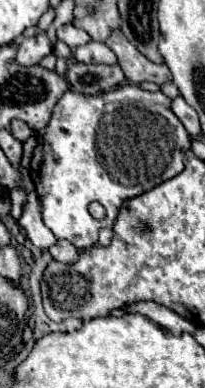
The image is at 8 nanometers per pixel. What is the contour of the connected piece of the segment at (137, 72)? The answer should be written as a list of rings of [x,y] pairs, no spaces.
[[[113,29],[111,35],[107,37],[105,45],[117,55],[119,59],[119,67],[123,69],[125,77],[131,81],[131,83],[143,83],[143,81],[153,81],[153,83],[167,83],[171,81],[171,71],[169,67],[163,63],[163,65],[157,65],[157,63],[151,63],[147,57],[143,57],[127,39],[125,35],[119,31],[119,29]]]

